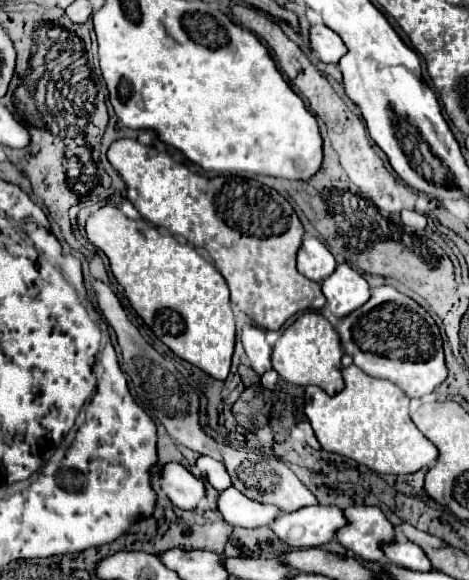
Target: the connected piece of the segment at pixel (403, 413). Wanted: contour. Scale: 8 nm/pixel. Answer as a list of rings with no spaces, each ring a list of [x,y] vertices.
[[[357,365],[343,369],[343,380],[345,384],[343,391],[333,397],[329,397],[321,387],[315,385],[305,387],[305,415],[317,435],[317,441],[321,443],[321,449],[355,459],[357,463],[367,465],[375,473],[391,473],[391,475],[417,473],[419,469],[435,463],[437,447],[413,425],[409,417],[409,397],[397,385],[385,379],[369,377]]]

